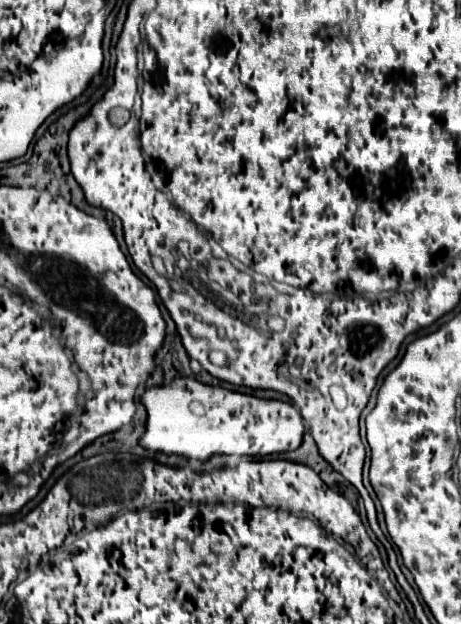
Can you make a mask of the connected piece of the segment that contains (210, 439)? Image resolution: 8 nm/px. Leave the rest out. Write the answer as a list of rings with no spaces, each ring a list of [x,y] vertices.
[[[176,378],[146,388],[140,396],[146,408],[144,436],[138,446],[164,456],[208,462],[214,456],[268,456],[296,450],[304,424],[300,412],[282,400],[258,400],[242,392],[202,384],[196,378]]]

